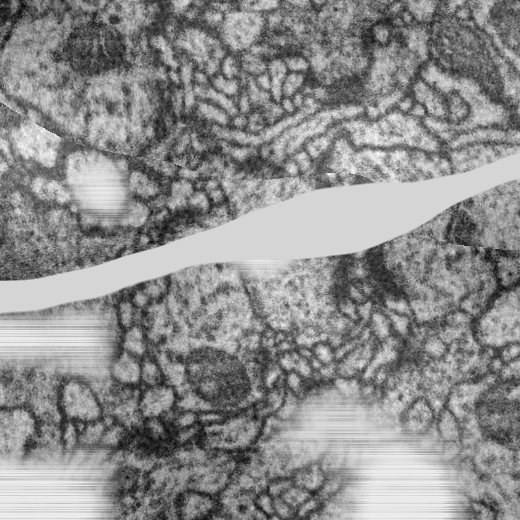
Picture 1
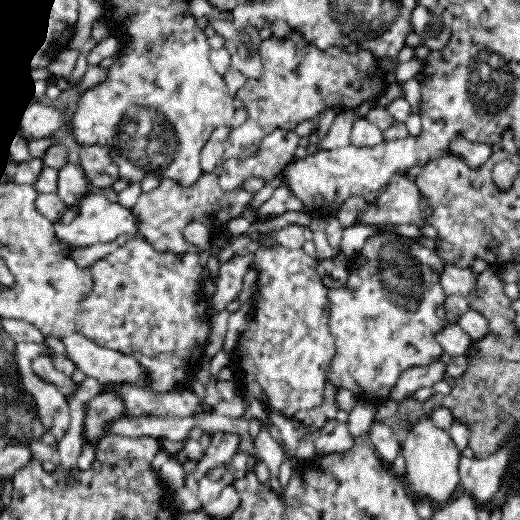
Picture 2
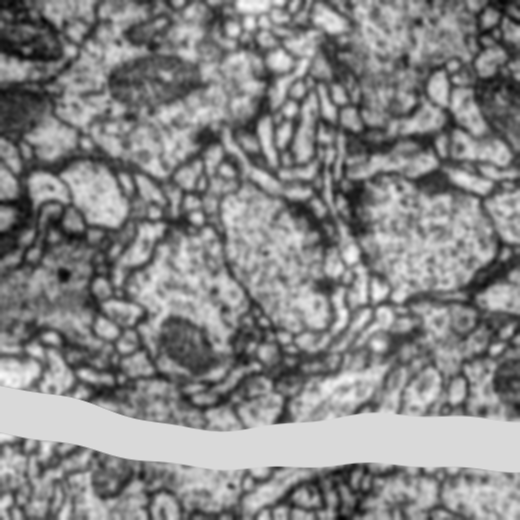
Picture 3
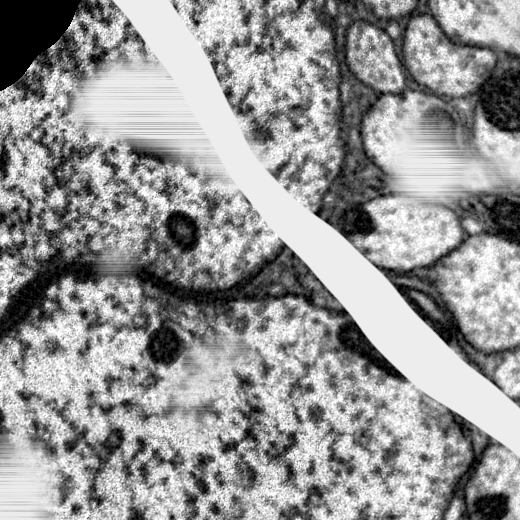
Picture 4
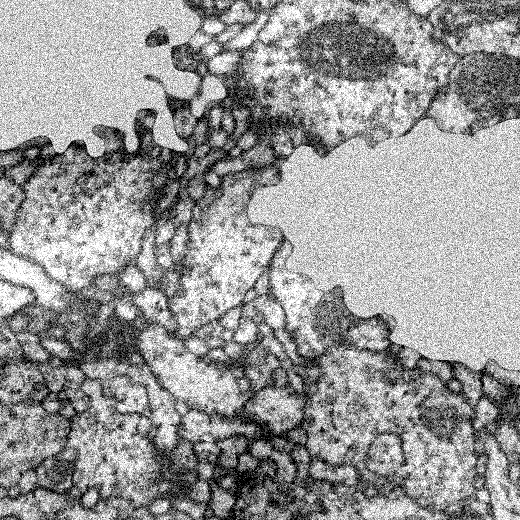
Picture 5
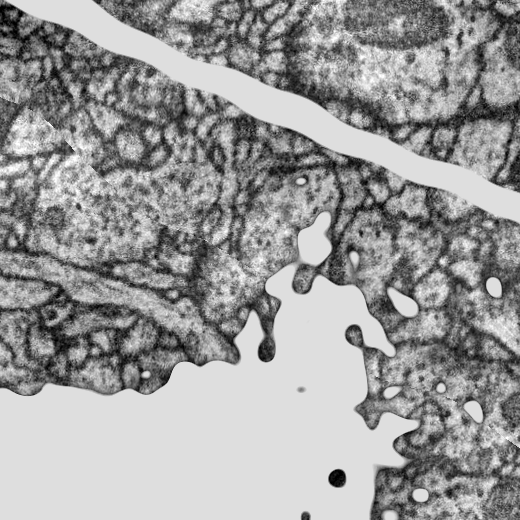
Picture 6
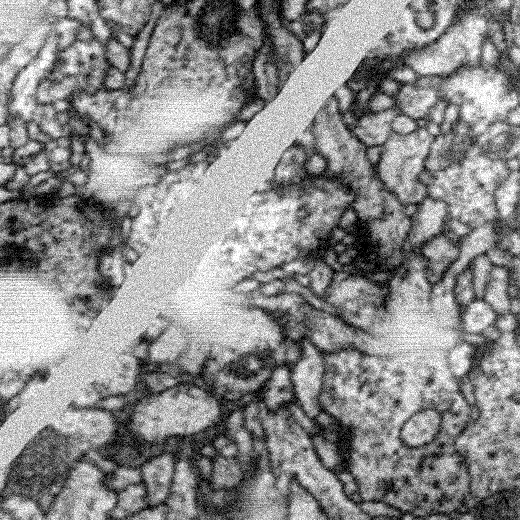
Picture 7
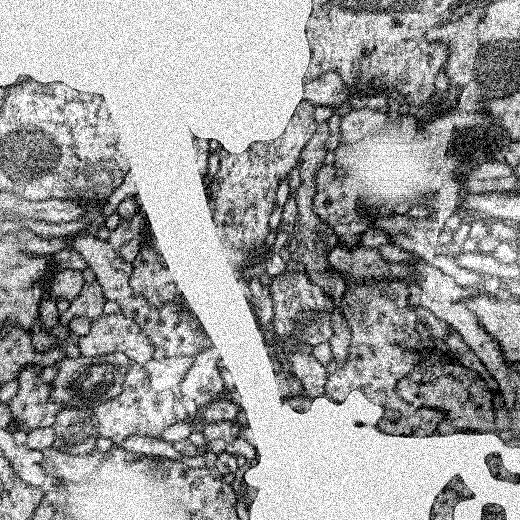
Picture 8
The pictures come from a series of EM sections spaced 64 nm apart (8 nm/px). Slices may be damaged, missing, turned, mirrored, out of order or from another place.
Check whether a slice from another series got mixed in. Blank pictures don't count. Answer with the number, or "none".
4

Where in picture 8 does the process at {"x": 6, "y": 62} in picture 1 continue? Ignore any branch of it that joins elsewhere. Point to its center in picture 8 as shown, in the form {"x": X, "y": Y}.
{"x": 357, "y": 4}

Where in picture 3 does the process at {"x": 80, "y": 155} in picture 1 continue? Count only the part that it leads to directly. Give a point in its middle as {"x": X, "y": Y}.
{"x": 96, "y": 194}

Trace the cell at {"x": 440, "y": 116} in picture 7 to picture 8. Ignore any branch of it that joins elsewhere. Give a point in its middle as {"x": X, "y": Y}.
{"x": 7, "y": 351}

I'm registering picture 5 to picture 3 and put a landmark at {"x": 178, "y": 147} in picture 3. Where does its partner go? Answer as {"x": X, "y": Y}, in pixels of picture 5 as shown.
{"x": 332, "y": 124}

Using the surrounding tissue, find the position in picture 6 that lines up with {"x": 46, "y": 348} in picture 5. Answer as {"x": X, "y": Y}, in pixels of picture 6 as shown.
{"x": 83, "y": 338}

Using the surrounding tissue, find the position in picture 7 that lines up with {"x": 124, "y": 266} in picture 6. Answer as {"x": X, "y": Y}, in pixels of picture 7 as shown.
{"x": 263, "y": 88}

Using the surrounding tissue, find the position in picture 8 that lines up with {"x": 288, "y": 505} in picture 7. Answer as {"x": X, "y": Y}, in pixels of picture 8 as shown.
{"x": 501, "y": 306}

